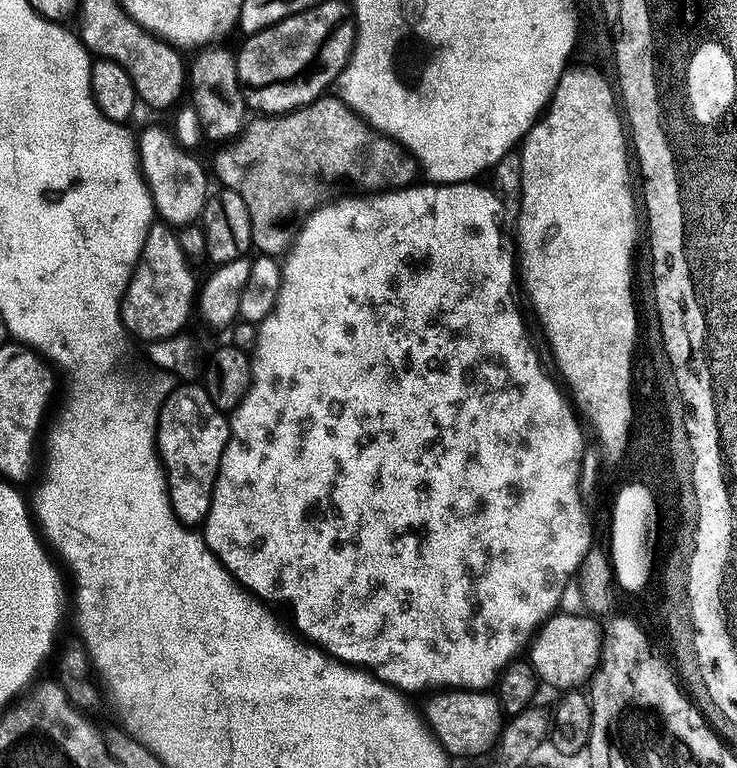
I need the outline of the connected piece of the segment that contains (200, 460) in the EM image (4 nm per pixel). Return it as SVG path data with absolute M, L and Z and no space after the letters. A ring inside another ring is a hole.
M184 382L181 388L173 387L169 391L168 395L163 397L162 403L158 408L158 415L156 418L156 446L160 453L160 463L164 465L164 476L168 480L168 497L172 503L172 509L176 517L183 522L183 524L189 526L203 525L205 518L208 516L210 510L210 502L212 501L212 495L214 494L214 482L218 478L218 470L220 469L220 463L222 462L222 454L226 450L228 445L228 437L230 435L230 420L225 413L218 410L218 406L214 406L214 402L210 398L207 387L201 386L200 388L196 384L186 384L190 382Z

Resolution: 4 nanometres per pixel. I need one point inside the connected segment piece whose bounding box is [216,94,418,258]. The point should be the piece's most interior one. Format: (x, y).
(287, 165)

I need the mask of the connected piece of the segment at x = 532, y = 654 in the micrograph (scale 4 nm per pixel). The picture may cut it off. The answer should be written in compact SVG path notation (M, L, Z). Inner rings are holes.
M557 611L536 629L530 640L526 656L537 677L552 688L572 690L583 685L600 662L602 628L588 616L575 616L572 612Z

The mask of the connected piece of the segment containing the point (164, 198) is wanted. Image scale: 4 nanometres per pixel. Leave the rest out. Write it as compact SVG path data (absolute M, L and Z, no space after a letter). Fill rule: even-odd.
M166 127L148 128L138 136L138 151L140 154L140 171L144 174L144 180L148 183L148 189L152 195L152 206L155 215L163 223L169 226L183 226L197 223L204 215L204 204L209 198L208 176L204 168L195 160L193 153L177 143L175 135Z

